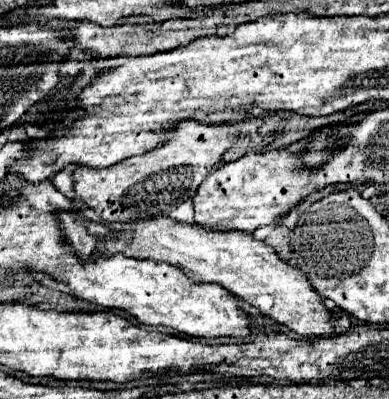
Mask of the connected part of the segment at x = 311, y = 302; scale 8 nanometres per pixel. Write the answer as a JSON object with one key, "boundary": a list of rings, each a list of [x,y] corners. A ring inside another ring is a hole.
{"boundary":[[[59,211],[59,225],[65,243],[69,243],[79,259],[89,259],[95,253],[111,257],[123,253],[135,259],[167,261],[181,267],[193,281],[221,283],[239,299],[257,307],[263,315],[289,327],[301,337],[327,337],[335,331],[331,311],[325,307],[321,295],[311,287],[307,275],[283,261],[273,247],[253,239],[243,231],[211,231],[197,223],[183,223],[169,217],[141,219],[121,225],[109,225],[107,237],[95,237],[79,223],[71,211]]]}

